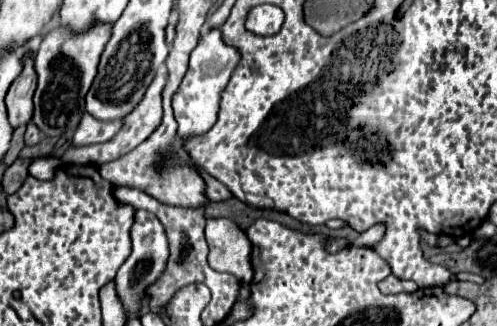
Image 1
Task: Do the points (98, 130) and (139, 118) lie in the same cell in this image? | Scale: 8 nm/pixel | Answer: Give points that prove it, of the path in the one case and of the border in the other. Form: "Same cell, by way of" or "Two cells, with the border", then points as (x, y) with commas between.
Two cells, with the border (73, 145), (79, 147), (84, 145), (102, 144), (106, 141), (109, 141), (110, 139), (112, 139), (112, 137), (115, 137), (125, 127), (125, 117)

